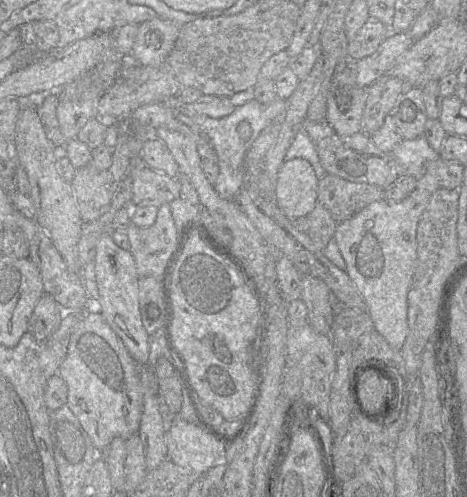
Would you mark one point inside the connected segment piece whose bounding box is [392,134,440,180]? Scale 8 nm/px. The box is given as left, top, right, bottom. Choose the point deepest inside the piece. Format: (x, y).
(413, 155)

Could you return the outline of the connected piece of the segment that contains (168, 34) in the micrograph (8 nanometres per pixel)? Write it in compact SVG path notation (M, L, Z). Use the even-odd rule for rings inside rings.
M159 16L139 25L131 55L141 66L160 66L172 51L180 27Z

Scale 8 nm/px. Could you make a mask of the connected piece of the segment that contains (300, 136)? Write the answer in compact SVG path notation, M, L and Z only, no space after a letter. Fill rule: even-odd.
M306 120L297 131L285 155L285 161L294 158L306 159L312 164L318 179L323 178L327 175L327 172L320 162L314 143L330 137L334 133L333 127L327 121L313 122Z

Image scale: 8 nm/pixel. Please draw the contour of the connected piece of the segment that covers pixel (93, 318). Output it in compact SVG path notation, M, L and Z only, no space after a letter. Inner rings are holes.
M87 313L74 327L67 354L59 367L58 375L67 385L66 405L79 420L99 454L105 453L114 438L126 438L138 433L143 408L143 387L139 377L139 366L101 313Z

